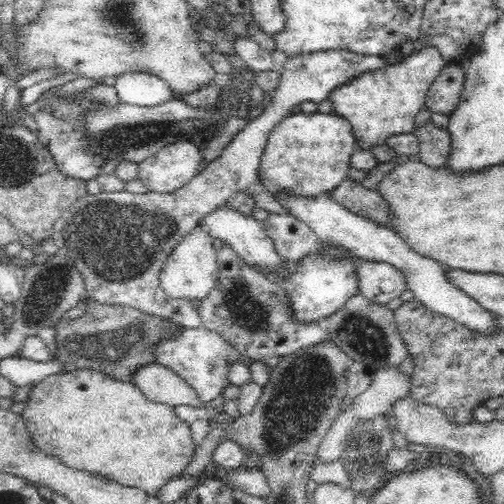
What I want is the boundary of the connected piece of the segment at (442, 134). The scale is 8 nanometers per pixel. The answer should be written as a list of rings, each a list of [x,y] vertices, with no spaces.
[[[430,120],[414,128],[412,133],[416,135],[419,142],[418,160],[430,168],[444,167],[451,147],[447,129],[437,127]]]

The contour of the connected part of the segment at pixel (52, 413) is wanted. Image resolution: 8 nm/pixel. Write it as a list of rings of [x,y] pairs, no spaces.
[[[89,369],[53,374],[32,386],[22,413],[33,444],[44,454],[57,456],[64,466],[97,474],[124,487],[136,487],[150,496],[172,478],[180,476],[194,456],[189,425],[181,421],[172,407],[147,400],[132,382],[114,380],[102,372]]]

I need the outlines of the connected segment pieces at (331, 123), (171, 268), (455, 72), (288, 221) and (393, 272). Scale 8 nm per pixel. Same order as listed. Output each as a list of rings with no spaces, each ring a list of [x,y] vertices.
[[[295,110],[294,113],[283,118],[268,135],[261,163],[257,170],[257,178],[264,186],[264,191],[280,198],[284,192],[295,194],[295,196],[328,196],[329,193],[347,178],[350,166],[350,158],[358,148],[352,125],[348,119],[337,114],[324,114],[323,112],[305,113]]]
[[[196,225],[168,255],[159,284],[163,292],[173,300],[202,300],[212,292],[219,280],[219,267],[216,262],[217,251],[212,245],[214,238],[202,225]]]
[[[449,64],[437,74],[426,94],[425,105],[432,112],[452,114],[457,109],[465,83],[465,67]]]
[[[268,212],[268,217],[261,222],[272,238],[276,252],[286,262],[300,261],[318,246],[318,239],[310,226],[292,215]]]
[[[357,258],[354,260],[359,277],[359,292],[367,300],[386,305],[400,298],[408,289],[402,273],[394,266],[385,263],[374,263]]]

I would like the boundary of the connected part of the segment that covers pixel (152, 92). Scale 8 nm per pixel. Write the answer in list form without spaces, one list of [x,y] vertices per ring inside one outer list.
[[[142,72],[121,74],[114,86],[119,102],[140,107],[155,107],[176,96],[161,78]]]

